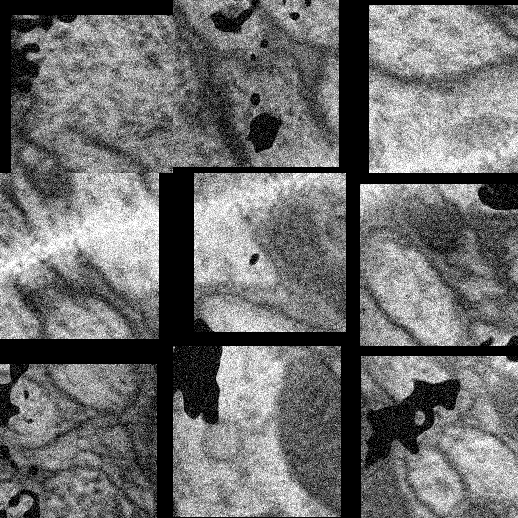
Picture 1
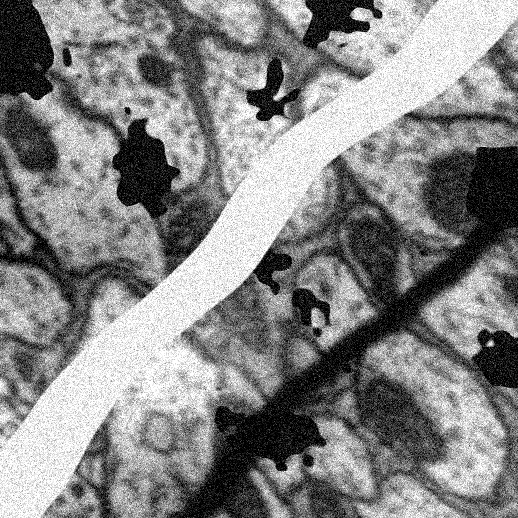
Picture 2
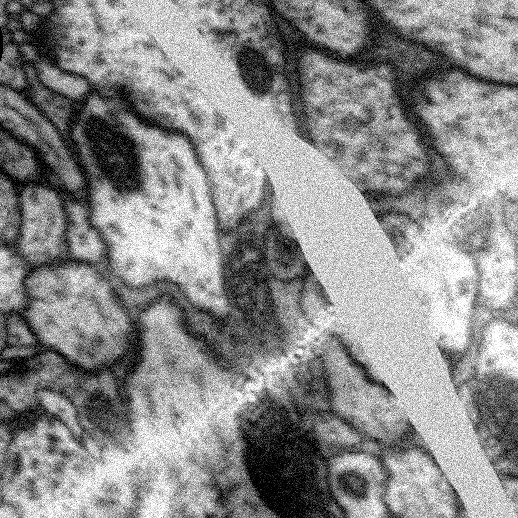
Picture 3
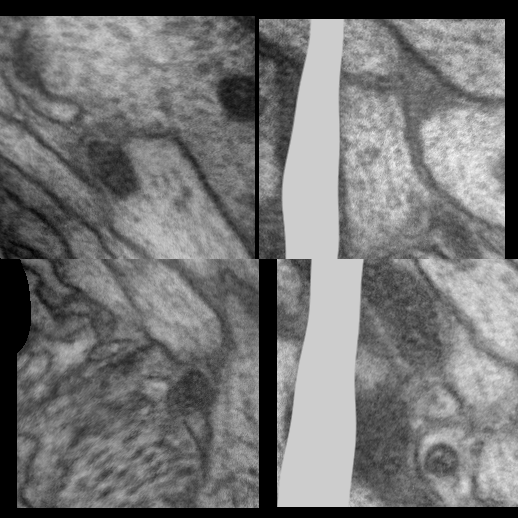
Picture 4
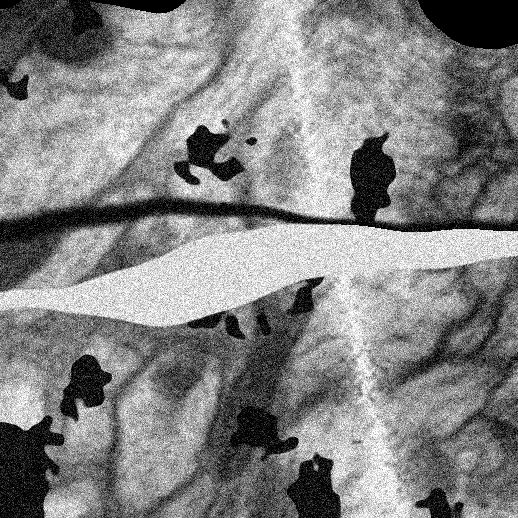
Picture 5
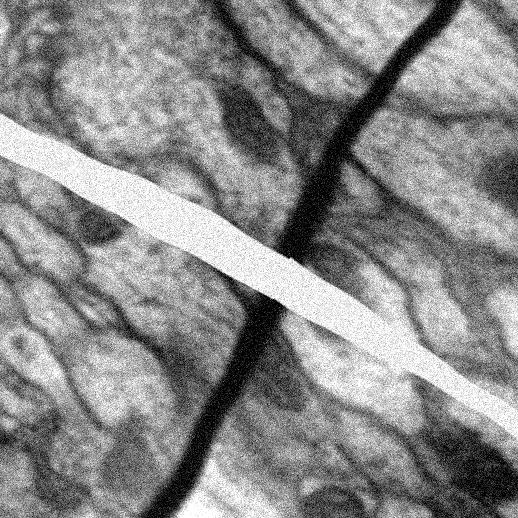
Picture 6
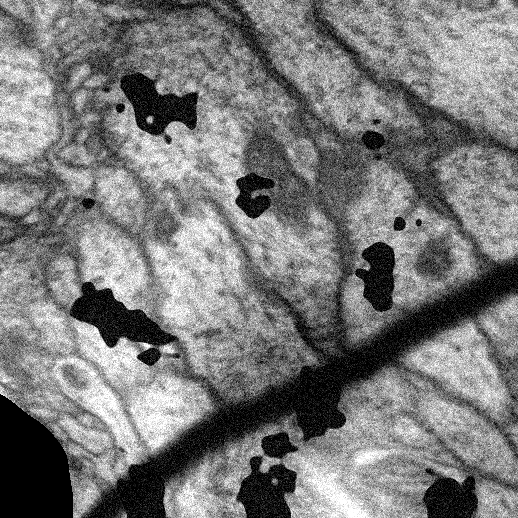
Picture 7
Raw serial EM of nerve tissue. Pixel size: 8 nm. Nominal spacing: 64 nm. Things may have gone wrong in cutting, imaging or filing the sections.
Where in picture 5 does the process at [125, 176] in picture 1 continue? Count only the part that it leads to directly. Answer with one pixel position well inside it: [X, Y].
[401, 286]

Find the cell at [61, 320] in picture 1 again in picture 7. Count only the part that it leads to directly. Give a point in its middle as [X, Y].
[180, 423]

